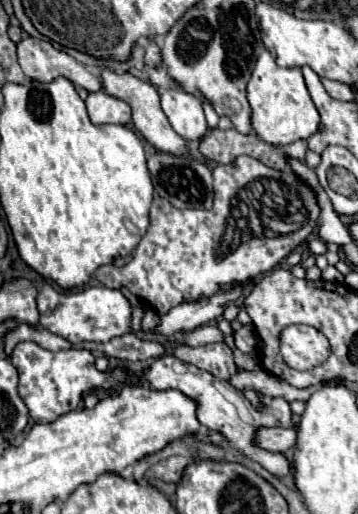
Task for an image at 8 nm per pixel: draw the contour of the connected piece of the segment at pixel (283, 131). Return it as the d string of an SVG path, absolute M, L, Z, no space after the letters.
M266 49L252 71L252 77L246 87L246 95L252 107L252 127L260 139L272 145L290 145L298 139L308 139L318 131L320 115L306 89L300 69L284 69L276 65L274 57Z

